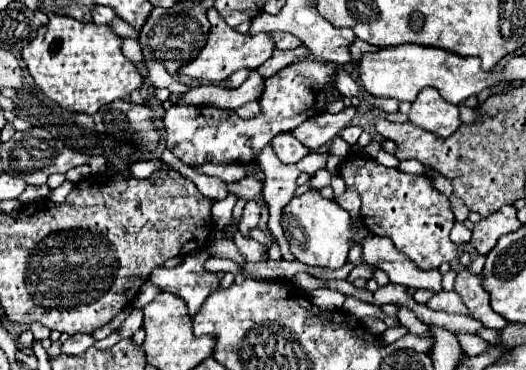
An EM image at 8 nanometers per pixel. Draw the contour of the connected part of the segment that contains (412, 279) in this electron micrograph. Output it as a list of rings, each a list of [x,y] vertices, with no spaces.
[[[367,235],[363,243],[363,261],[375,269],[381,269],[389,275],[391,283],[399,283],[403,287],[413,287],[413,289],[429,289],[433,293],[443,291],[441,285],[441,273],[439,269],[423,271],[405,255],[401,255],[395,247],[393,241],[379,237],[379,235]]]

